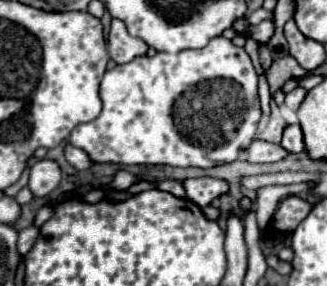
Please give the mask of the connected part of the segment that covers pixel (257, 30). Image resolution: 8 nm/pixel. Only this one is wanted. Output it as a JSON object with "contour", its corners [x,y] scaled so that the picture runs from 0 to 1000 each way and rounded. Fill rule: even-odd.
{"contour":[[[804,70],[786,91],[761,98],[761,119],[774,133],[835,133],[835,119],[841,119],[841,77],[835,70]]]}

